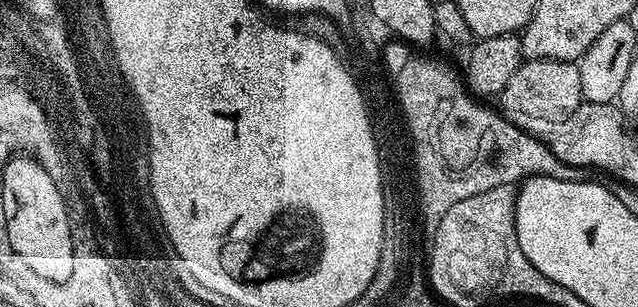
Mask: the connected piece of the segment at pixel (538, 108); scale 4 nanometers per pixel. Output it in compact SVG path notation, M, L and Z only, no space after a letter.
M533 58L521 61L518 72L510 76L498 102L504 105L503 113L508 116L523 115L524 118L536 118L547 123L565 123L578 112L584 102L579 65L576 62Z

